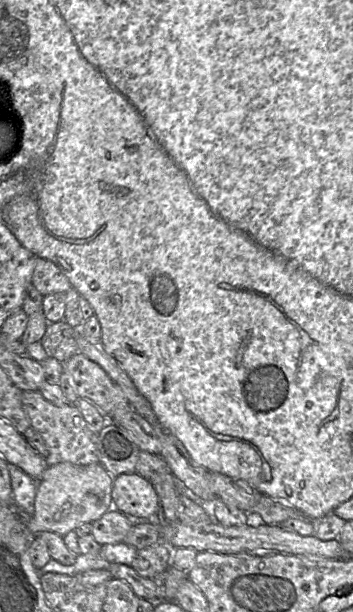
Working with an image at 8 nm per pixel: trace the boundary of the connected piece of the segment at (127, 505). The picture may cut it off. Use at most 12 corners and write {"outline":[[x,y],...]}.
{"outline":[[138,473],[113,479],[113,509],[150,520],[156,491]]}

